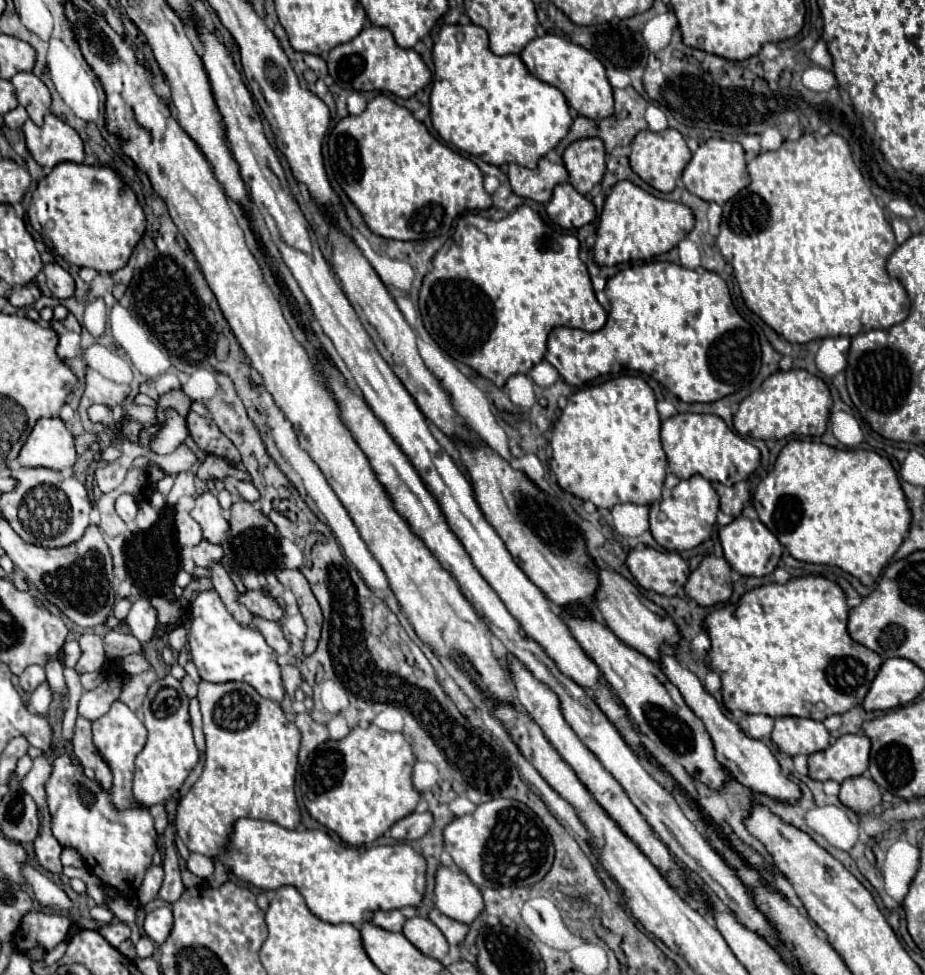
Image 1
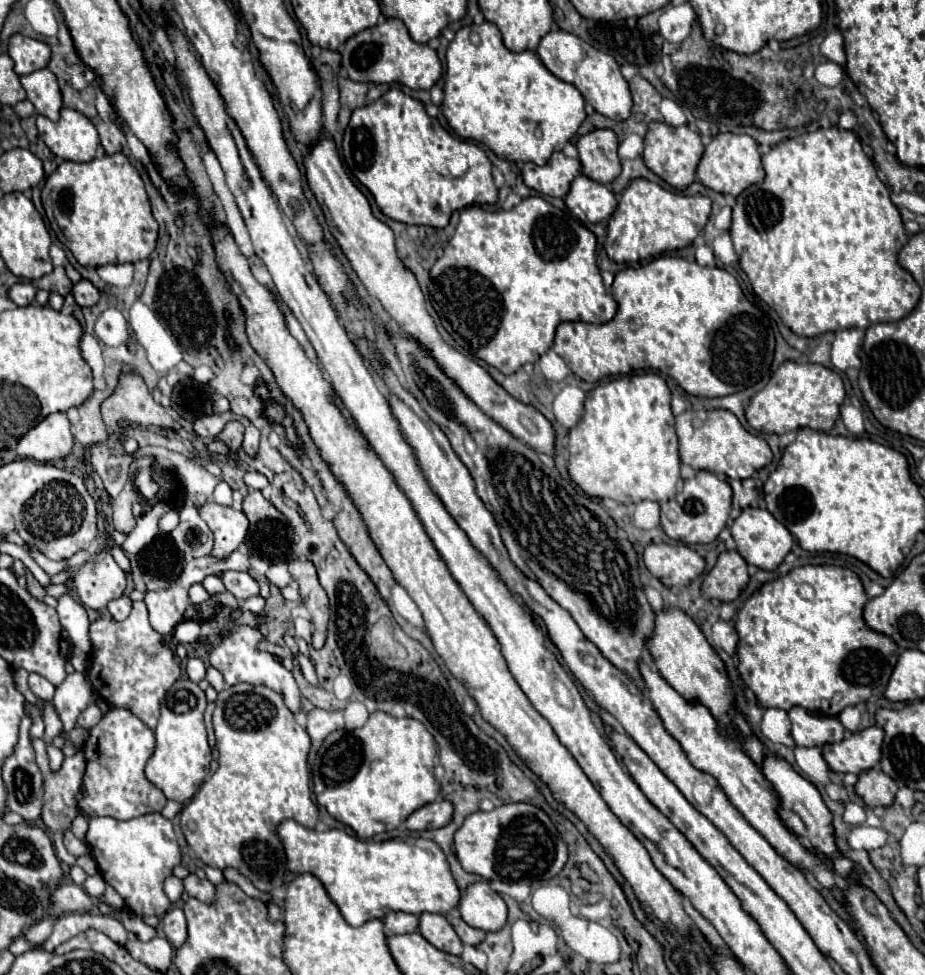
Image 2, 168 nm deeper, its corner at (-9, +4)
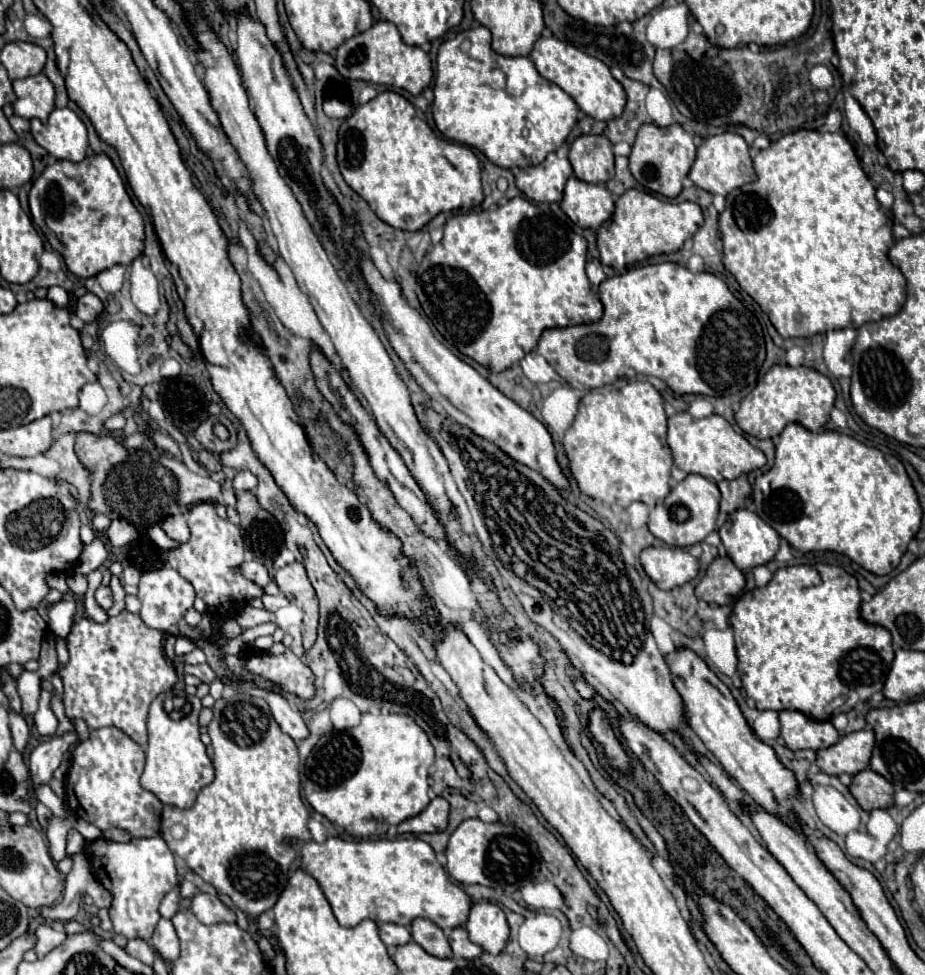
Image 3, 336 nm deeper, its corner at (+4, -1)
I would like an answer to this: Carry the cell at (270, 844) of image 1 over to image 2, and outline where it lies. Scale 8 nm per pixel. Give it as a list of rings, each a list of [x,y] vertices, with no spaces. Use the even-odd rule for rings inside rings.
[[[283,820],[277,826],[277,836],[285,848],[287,870],[291,874],[313,874],[319,878],[351,926],[361,926],[375,918],[381,920],[389,910],[419,916],[423,912],[445,914],[457,906],[459,888],[455,886],[445,854],[433,840],[407,836],[367,842],[343,830],[317,832],[295,820]]]

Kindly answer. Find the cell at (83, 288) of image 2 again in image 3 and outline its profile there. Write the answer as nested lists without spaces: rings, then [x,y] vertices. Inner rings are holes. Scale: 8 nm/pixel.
[[[86,293],[84,297],[80,297],[80,299],[76,301],[76,315],[78,315],[84,323],[96,321],[102,311],[104,311],[104,303],[102,303],[94,293]]]

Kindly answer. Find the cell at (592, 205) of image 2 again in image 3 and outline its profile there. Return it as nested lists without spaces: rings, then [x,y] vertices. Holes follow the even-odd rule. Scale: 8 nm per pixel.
[[[570,177],[560,207],[574,225],[582,229],[598,229],[612,217],[614,199],[604,185],[594,185]]]

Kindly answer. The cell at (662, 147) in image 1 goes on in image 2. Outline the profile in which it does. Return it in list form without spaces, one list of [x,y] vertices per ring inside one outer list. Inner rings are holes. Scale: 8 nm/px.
[[[651,122],[647,136],[645,136],[645,150],[643,150],[643,162],[645,166],[655,172],[663,182],[677,190],[685,190],[695,180],[695,168],[703,156],[703,144],[701,136],[687,126],[667,126],[663,122]]]

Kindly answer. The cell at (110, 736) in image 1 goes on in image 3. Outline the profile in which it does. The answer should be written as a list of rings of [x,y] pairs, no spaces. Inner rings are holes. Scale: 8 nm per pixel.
[[[104,727],[104,729],[90,731],[90,737],[74,749],[72,769],[68,771],[68,777],[64,781],[66,783],[66,803],[68,803],[70,811],[74,811],[84,821],[96,825],[100,831],[106,831],[110,827],[118,827],[118,829],[128,831],[132,835],[132,839],[160,835],[160,817],[162,817],[164,803],[156,795],[152,795],[150,791],[140,787],[144,759],[146,759],[146,755],[144,755],[142,747],[136,745],[120,729]]]

